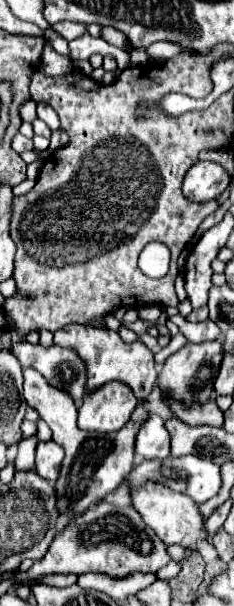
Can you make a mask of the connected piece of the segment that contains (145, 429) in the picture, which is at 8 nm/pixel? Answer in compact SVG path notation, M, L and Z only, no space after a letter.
M149 414L149 418L141 424L141 430L137 434L135 452L145 458L167 458L169 456L169 432L165 428L165 422L159 414Z

